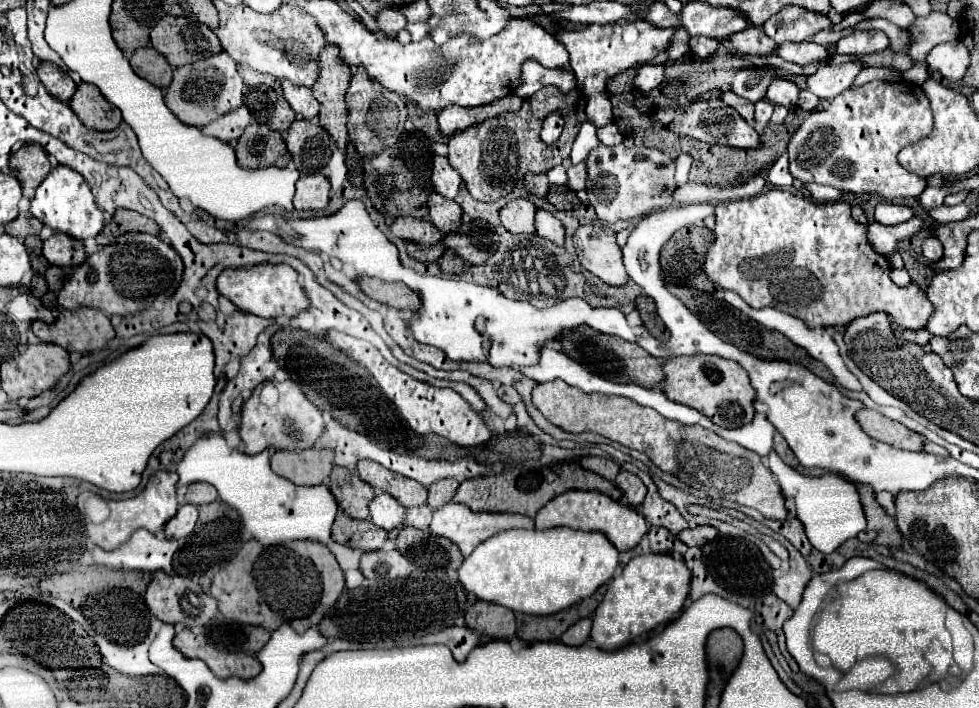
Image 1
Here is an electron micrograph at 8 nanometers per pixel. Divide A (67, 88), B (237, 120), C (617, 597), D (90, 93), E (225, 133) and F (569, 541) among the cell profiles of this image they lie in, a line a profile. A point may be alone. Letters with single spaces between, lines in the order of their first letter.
A
B E
C
D
F

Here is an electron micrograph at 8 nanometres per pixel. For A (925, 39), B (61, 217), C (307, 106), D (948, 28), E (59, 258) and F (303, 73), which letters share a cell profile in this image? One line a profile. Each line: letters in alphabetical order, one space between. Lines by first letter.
A D
B
C
E
F

